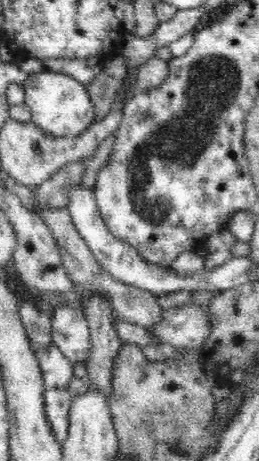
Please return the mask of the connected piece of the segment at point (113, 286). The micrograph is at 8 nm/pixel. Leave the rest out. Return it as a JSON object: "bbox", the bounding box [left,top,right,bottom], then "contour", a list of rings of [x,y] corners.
{"bbox":[38,208,164,328],"contour":[[[43,208],[43,210],[38,210],[38,214],[47,223],[49,229],[51,229],[51,233],[53,233],[57,245],[59,245],[63,268],[69,273],[69,277],[75,283],[77,290],[87,289],[87,291],[101,293],[104,298],[108,298],[112,305],[113,314],[115,314],[117,319],[123,319],[124,321],[148,328],[157,326],[161,322],[164,309],[159,305],[157,296],[149,291],[121,283],[117,279],[114,279],[93,256],[88,244],[84,241],[84,238],[81,238],[78,230],[72,224],[70,215],[66,211]]]}

